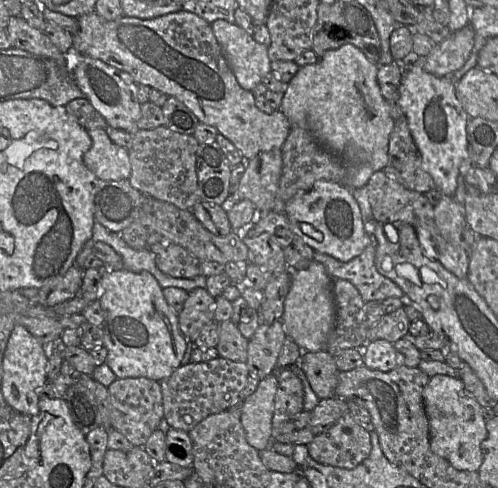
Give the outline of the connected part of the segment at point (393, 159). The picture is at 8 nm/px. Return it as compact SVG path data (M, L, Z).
M406 117L394 121L389 139L388 163L383 171L391 179L415 192L424 194L437 188L432 176L424 168Z

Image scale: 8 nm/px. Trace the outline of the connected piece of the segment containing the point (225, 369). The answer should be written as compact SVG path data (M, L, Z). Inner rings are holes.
M221 356L207 362L179 366L169 378L159 381L164 418L170 427L189 432L206 417L226 411L235 404L249 374L245 362L234 362Z

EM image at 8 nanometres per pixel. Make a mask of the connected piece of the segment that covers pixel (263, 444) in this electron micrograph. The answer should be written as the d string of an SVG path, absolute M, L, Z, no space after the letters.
M271 374L260 380L257 389L244 402L240 421L246 440L257 451L271 448L272 418L278 389L278 377Z

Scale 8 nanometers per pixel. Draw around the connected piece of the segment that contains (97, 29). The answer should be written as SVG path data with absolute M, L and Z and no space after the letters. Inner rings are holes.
M178 11L152 19L122 17L107 21L96 12L77 18L73 52L128 72L137 84L148 85L188 107L200 122L215 127L231 141L245 160L261 152L281 150L291 125L278 109L266 114L255 105L255 95L243 89L214 35L211 24L200 16Z

